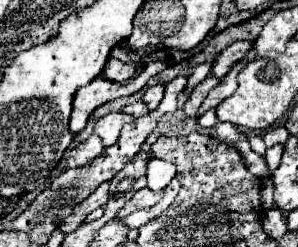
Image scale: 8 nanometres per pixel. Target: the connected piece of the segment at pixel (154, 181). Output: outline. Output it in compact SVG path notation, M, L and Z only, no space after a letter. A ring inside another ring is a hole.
M149 158L149 164L147 164L147 186L153 192L159 192L159 190L167 188L167 184L173 180L173 176L175 176L175 166L171 162Z

